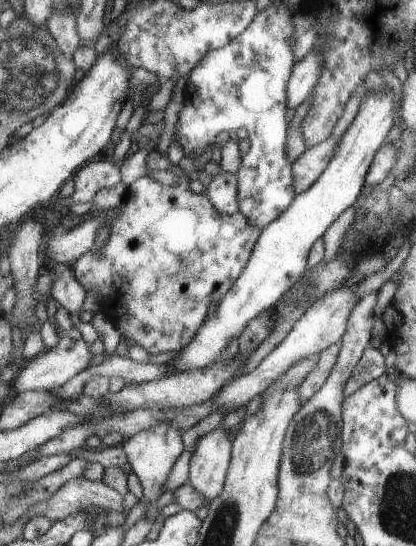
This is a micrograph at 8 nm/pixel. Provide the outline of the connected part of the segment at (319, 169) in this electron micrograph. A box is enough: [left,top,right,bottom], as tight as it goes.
[294,138,340,195]

